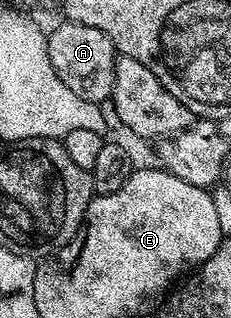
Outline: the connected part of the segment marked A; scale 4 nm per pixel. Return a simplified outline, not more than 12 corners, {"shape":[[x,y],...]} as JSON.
{"shape":[[60,21],[47,34],[65,88],[106,103],[115,45],[97,28]]}

